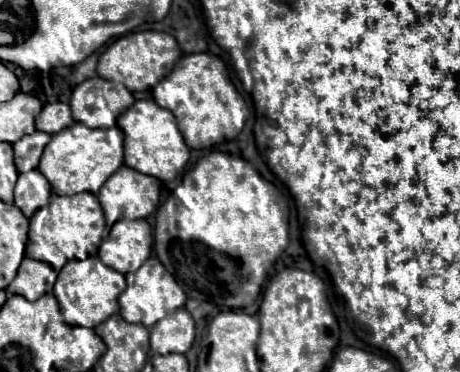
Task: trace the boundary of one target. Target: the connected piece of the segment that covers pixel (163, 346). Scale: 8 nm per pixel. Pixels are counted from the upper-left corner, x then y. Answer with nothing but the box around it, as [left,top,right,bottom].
[151,309,195,353]

